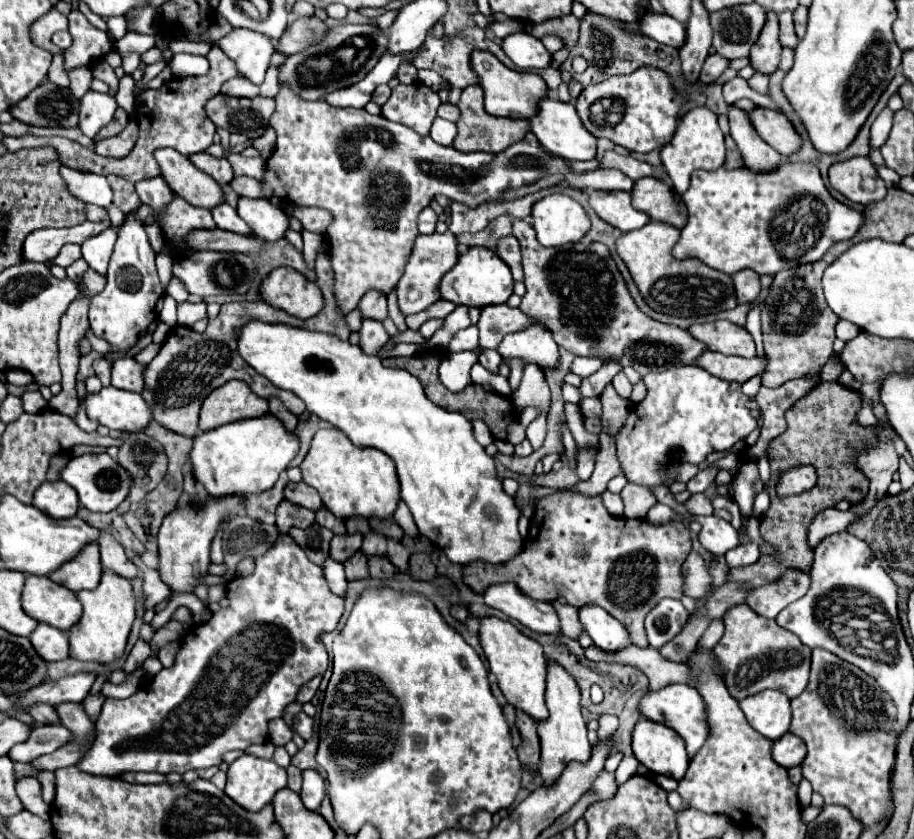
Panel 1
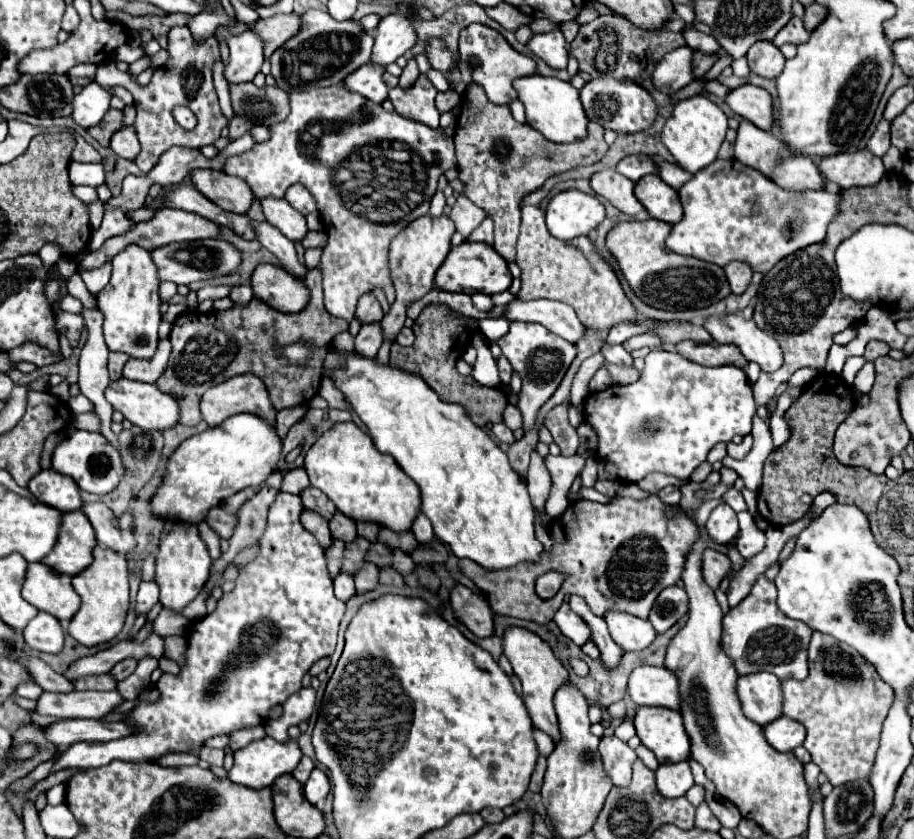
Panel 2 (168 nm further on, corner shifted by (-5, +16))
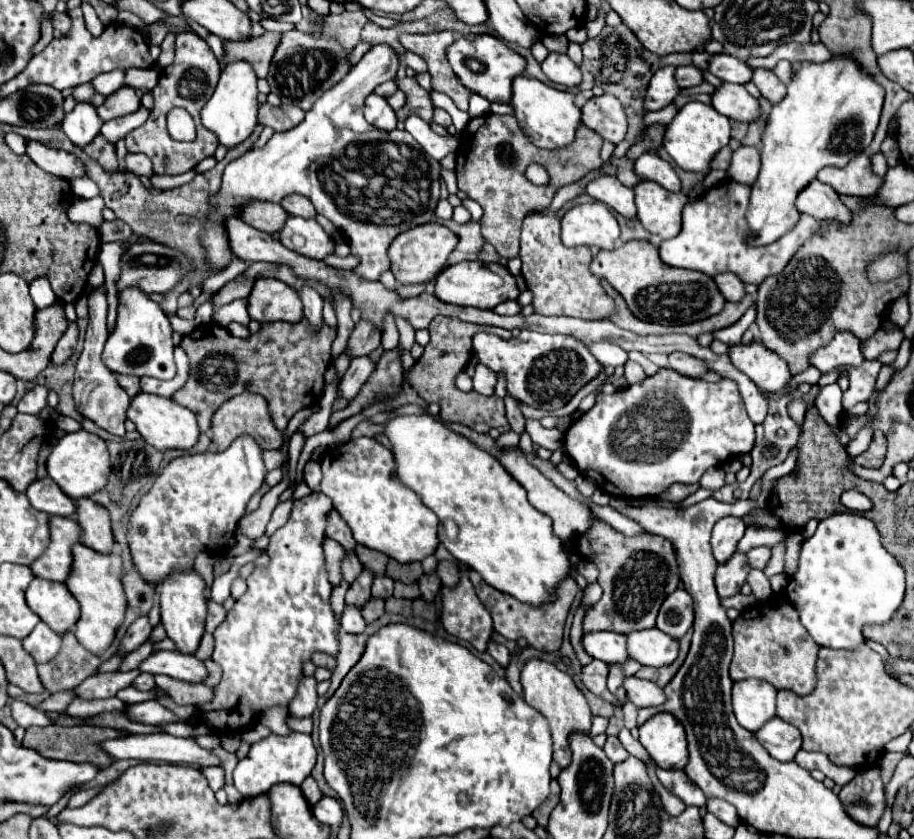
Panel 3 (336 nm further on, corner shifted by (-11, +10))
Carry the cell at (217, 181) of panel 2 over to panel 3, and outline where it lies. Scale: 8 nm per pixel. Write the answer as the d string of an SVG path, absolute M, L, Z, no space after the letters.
M252 202L244 206L242 220L266 234L276 234L284 228L284 222L288 220L288 212L284 212L280 204Z

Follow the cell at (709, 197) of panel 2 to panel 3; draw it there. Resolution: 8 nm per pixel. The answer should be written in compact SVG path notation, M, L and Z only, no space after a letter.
M722 182L720 186L712 188L708 196L698 202L686 204L682 210L682 230L678 236L664 240L660 244L660 258L668 266L696 270L702 274L720 274L720 272L734 272L746 284L760 284L766 276L780 274L792 254L818 230L820 222L802 214L798 226L790 230L786 236L776 240L770 246L746 246L744 238L748 236L748 224L744 220L746 206L748 206L750 186L742 186L736 182Z

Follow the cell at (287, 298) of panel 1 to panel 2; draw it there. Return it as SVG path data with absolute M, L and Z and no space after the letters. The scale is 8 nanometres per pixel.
M260 264L252 274L254 296L268 300L272 308L282 312L300 312L310 302L310 290L304 278L290 276L288 270L274 264Z

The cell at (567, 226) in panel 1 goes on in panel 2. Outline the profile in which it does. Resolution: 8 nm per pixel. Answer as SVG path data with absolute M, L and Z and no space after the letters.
M582 190L558 192L546 208L546 226L558 240L572 240L588 234L604 220L604 206L592 194Z

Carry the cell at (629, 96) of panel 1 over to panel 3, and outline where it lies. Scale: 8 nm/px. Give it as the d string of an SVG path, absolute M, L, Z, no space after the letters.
M610 94L594 96L582 106L582 124L590 130L596 130L604 140L618 144L626 136L626 114L620 106L618 98L612 98Z

